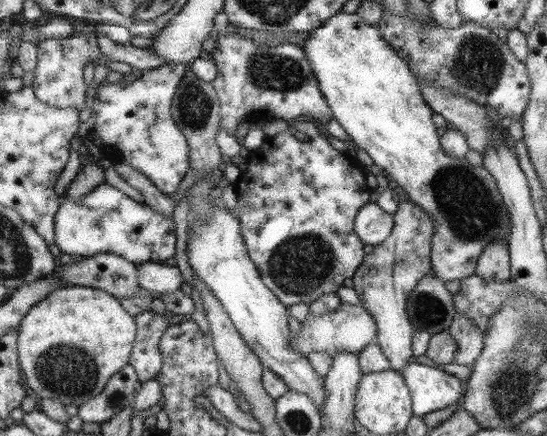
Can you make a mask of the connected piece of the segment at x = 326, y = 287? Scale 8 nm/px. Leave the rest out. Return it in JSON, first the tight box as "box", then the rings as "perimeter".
{"box":[232,121,373,308],"perimeter":[[[311,121],[298,124],[292,123],[285,132],[273,137],[265,137],[260,148],[249,151],[243,156],[237,179],[232,181],[232,185],[237,198],[234,215],[238,218],[241,237],[248,249],[249,259],[256,265],[264,286],[287,308],[301,302],[310,303],[326,294],[336,292],[339,286],[343,286],[342,282],[346,278],[352,278],[357,268],[361,266],[362,258],[365,258],[365,256],[362,252],[362,240],[353,231],[353,220],[358,208],[364,206],[368,200],[373,199],[370,196],[370,188],[364,182],[364,170],[351,154],[336,151],[332,148],[326,141],[326,137],[317,131]]]}

